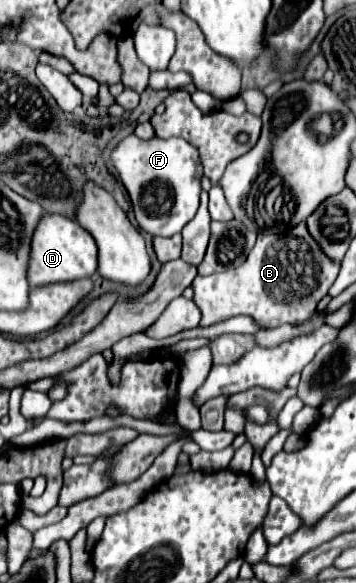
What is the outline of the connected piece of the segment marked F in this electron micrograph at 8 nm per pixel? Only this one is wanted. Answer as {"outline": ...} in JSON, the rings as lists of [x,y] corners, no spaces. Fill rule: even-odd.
{"outline":[[[131,134],[117,144],[117,148],[111,154],[111,160],[119,172],[123,186],[129,192],[137,224],[143,232],[151,236],[173,236],[179,234],[183,226],[195,216],[199,208],[199,194],[201,194],[199,178],[203,170],[197,150],[191,144],[187,144],[181,138],[161,140],[157,136],[147,142],[145,140],[141,142],[135,134]],[[153,182],[169,184],[173,198],[155,198],[155,200],[145,198],[145,188]]]}

